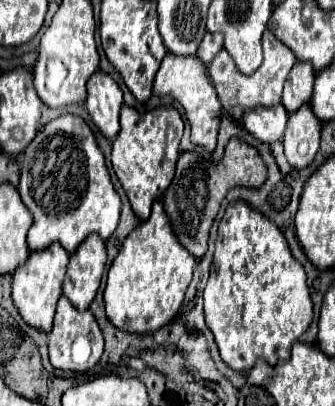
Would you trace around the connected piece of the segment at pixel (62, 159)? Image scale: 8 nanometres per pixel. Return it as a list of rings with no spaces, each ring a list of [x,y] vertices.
[[[62,115],[50,121],[48,125],[44,125],[44,129],[36,133],[36,137],[30,141],[22,157],[18,191],[24,205],[34,215],[34,225],[28,231],[28,247],[32,251],[46,249],[52,241],[58,241],[68,253],[74,253],[76,247],[90,233],[98,233],[106,241],[114,233],[120,219],[120,197],[114,191],[114,185],[110,181],[104,155],[96,145],[96,139],[90,127],[84,123],[82,117],[76,117],[76,115]]]

